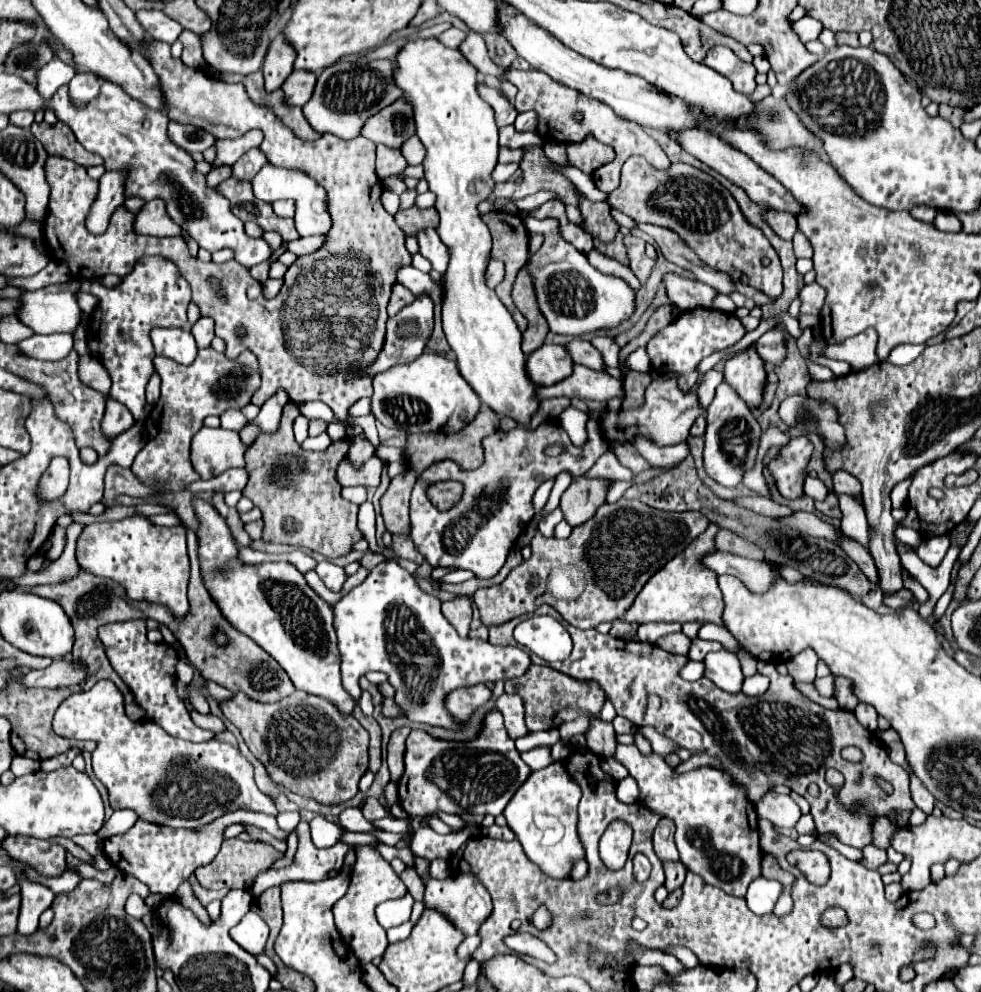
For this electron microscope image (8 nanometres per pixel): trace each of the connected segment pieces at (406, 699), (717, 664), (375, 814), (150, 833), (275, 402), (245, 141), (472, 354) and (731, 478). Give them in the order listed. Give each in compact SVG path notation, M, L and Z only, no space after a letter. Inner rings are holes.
M388 559L376 565L358 587L354 587L334 605L334 627L338 633L338 649L342 655L342 685L354 697L356 703L362 694L360 677L370 671L382 671L388 675L390 685L396 689L394 699L410 721L440 725L446 729L456 729L456 721L442 707L444 695L448 691L486 681L494 683L498 679L512 679L524 675L530 665L530 657L518 647L490 645L488 641L472 637L462 639L442 615L440 599L424 593L406 569Z
M724 649L704 657L704 677L728 693L738 693L744 681L736 655Z
M365 797L359 807L364 817L370 822L384 817L397 819L391 813L387 813L379 800L374 797Z
M234 811L234 813L228 813L228 815L208 823L204 827L198 827L198 829L168 829L168 827L160 827L160 825L138 819L138 823L130 831L106 839L104 853L122 871L126 871L126 873L134 875L136 879L140 879L142 883L146 883L152 893L172 895L182 879L188 879L200 865L206 865L216 857L216 853L220 851L220 843L222 843L222 831L224 831L224 827L232 825L232 823L250 823L250 825L262 827L280 841L286 841L290 835L278 827L276 817L270 817L264 813L252 813L252 811Z
M278 391L260 407L258 417L250 421L250 425L260 427L260 433L274 433L280 427L280 413L286 403L288 403L288 395L284 391Z
M250 131L248 135L242 135L238 139L218 139L214 143L214 147L216 147L216 159L212 161L212 169L236 163L248 149L258 147L260 141L262 141L260 131Z
M436 37L432 39L406 39L402 49L396 55L396 69L394 69L394 81L404 91L404 99L412 107L412 117L416 123L416 135L420 137L422 145L426 147L426 181L430 185L430 191L436 195L436 209L440 213L440 225L438 235L440 239L450 247L450 263L444 273L444 305L442 305L442 323L444 333L448 339L450 349L456 353L456 363L460 369L460 375L470 383L470 387L480 397L482 405L496 411L500 417L510 417L516 421L518 427L528 427L532 417L540 409L540 399L536 399L536 391L542 387L538 383L532 383L528 379L528 371L524 367L526 355L520 349L522 333L518 331L512 315L500 303L496 293L486 287L484 283L484 271L490 261L490 231L486 223L480 219L480 213L476 205L484 201L494 181L490 177L492 169L498 161L498 127L494 123L494 111L492 107L480 99L478 95L478 71L460 55L460 49L450 49L442 45Z
M726 383L716 389L716 397L706 409L706 421L708 427L704 433L704 469L716 483L730 489L738 487L744 473L750 471L756 463L762 429L752 411L744 405L744 401L736 397L736 393Z

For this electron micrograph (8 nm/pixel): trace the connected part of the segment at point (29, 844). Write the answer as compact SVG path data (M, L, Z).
M6 837L2 847L8 855L20 863L26 863L42 877L58 877L68 869L66 851L50 841L34 839L34 837Z

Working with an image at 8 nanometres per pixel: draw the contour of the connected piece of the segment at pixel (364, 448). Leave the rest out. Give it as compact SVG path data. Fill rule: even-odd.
M364 433L356 435L356 437L348 437L350 441L350 451L348 451L348 457L354 461L354 465L362 465L368 457L374 455L374 445L366 439Z

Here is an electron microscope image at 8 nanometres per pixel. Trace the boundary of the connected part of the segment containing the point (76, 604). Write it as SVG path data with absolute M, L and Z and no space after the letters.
M80 571L80 575L72 581L66 581L66 583L56 583L56 585L36 585L32 589L28 589L30 593L34 595L42 595L42 597L48 597L52 601L56 601L64 611L66 615L70 617L72 621L72 627L76 631L76 643L74 643L74 649L72 649L72 657L76 659L82 659L86 665L88 665L88 673L90 677L94 677L94 681L98 679L112 679L118 689L121 691L124 697L125 712L127 716L133 720L141 720L144 718L144 711L136 705L134 695L127 687L125 683L122 683L118 679L118 675L112 671L110 663L108 663L108 657L106 657L106 651L104 651L104 645L98 641L98 633L96 629L104 623L112 623L112 621L128 621L128 619L136 619L136 615L130 611L130 607L134 611L138 611L138 617L146 617L144 611L140 611L140 603L132 603L124 597L124 589L110 581L110 579L104 579L104 577L96 577L96 575L90 575L86 571Z

